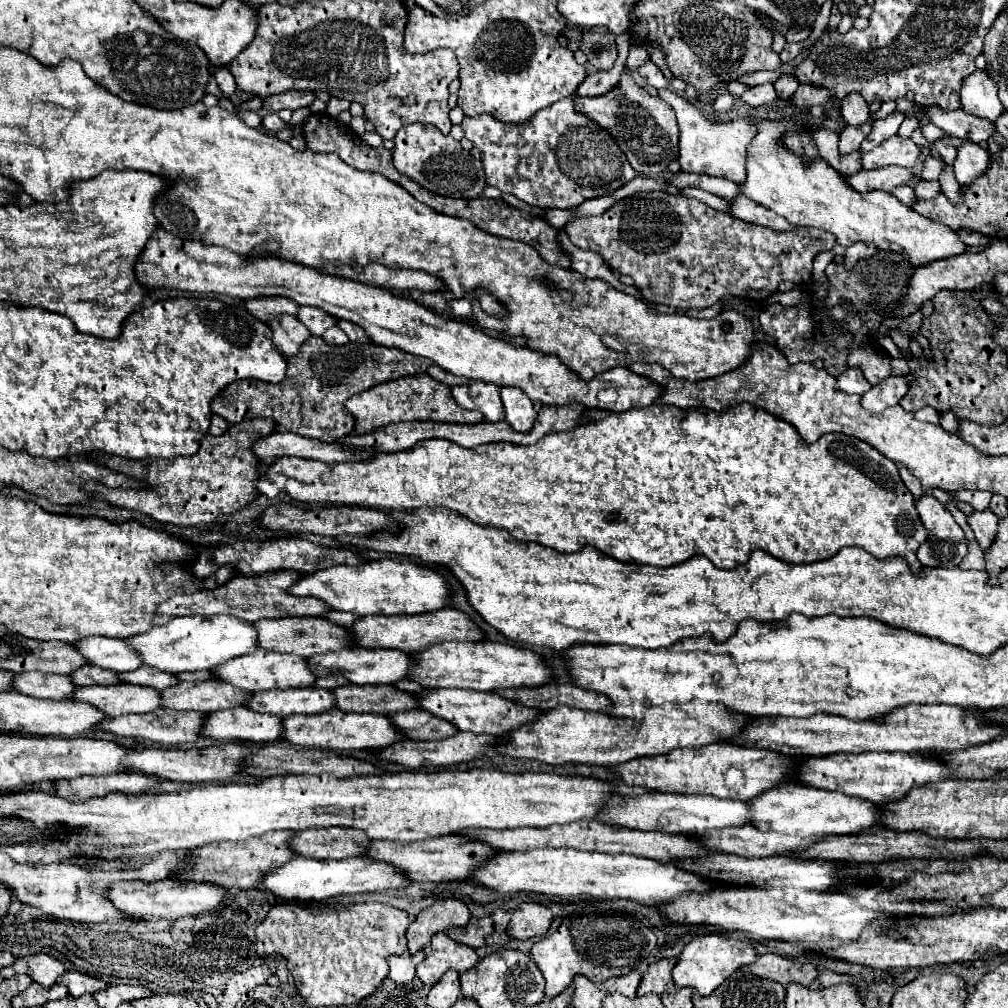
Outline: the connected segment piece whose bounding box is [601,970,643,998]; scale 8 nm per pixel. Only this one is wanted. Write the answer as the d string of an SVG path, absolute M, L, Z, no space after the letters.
M633 970L629 974L625 974L625 976L605 980L601 984L601 988L607 990L607 992L619 992L619 994L623 994L627 998L633 998L633 996L637 996L637 988L641 984L641 976L643 976L641 970Z

